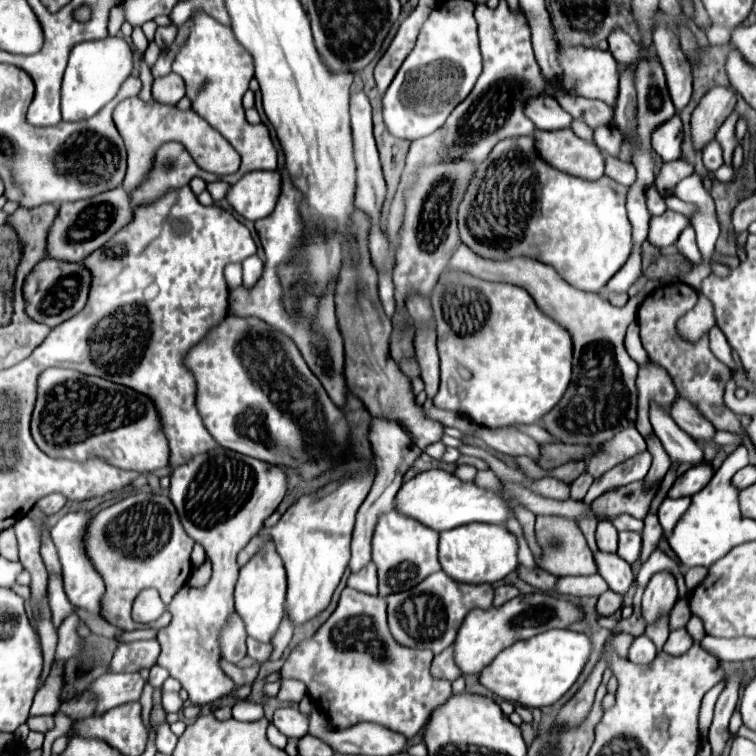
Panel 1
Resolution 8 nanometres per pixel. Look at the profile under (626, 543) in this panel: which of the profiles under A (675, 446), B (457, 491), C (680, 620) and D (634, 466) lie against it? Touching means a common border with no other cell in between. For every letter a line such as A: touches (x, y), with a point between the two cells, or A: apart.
A: apart
B: apart
C: apart
D: apart

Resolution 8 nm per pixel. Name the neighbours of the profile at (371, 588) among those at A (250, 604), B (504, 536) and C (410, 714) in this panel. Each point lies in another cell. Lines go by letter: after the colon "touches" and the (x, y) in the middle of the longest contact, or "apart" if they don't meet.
A: apart
B: apart
C: touches (362, 591)

